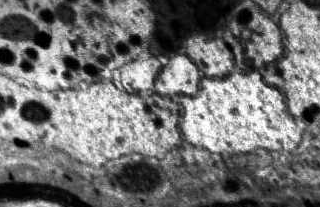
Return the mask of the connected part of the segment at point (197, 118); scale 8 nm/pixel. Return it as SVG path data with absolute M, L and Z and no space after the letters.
M233 71L221 79L203 77L195 97L177 97L181 105L181 133L185 141L211 153L251 153L255 149L293 151L301 141L297 123L287 111L283 93L265 83L259 71Z

